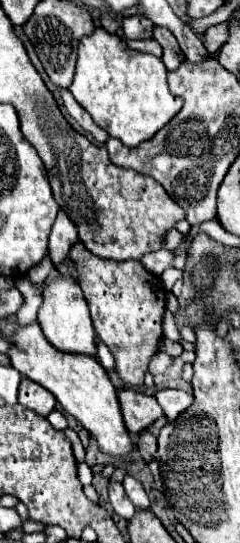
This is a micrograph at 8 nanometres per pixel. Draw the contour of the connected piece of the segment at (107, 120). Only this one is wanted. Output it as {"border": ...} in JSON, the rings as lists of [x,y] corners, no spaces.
{"border":[[[97,28],[91,36],[81,38],[79,58],[73,84],[69,86],[73,98],[91,114],[95,124],[109,132],[109,136],[119,138],[125,146],[139,146],[141,142],[153,138],[183,106],[181,98],[173,96],[167,88],[167,68],[165,64],[145,52],[131,50],[117,34],[109,34],[105,28]]]}

